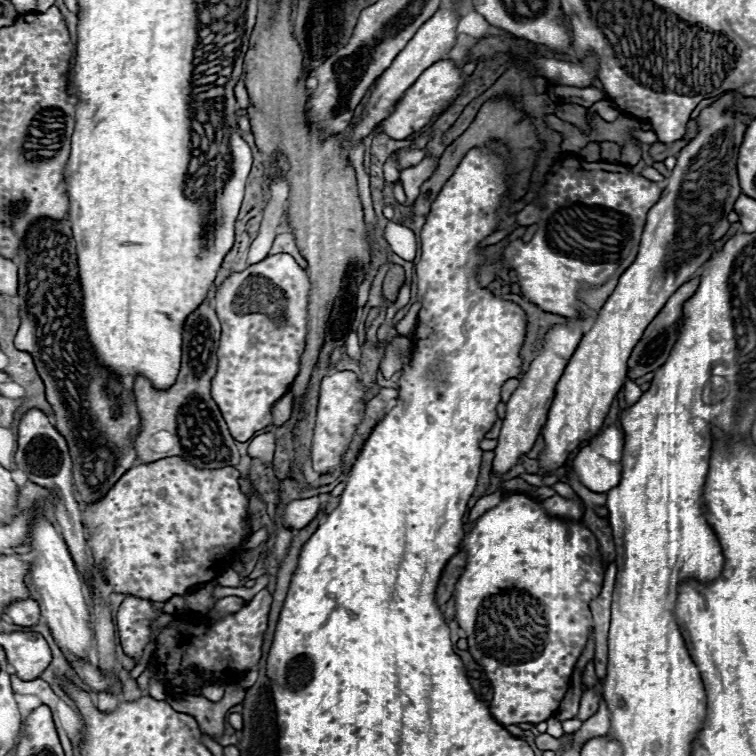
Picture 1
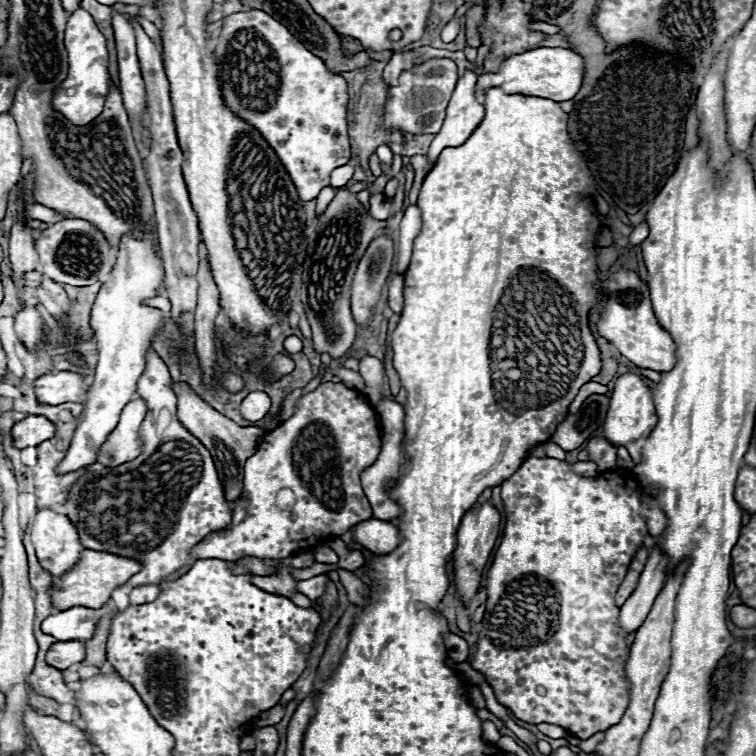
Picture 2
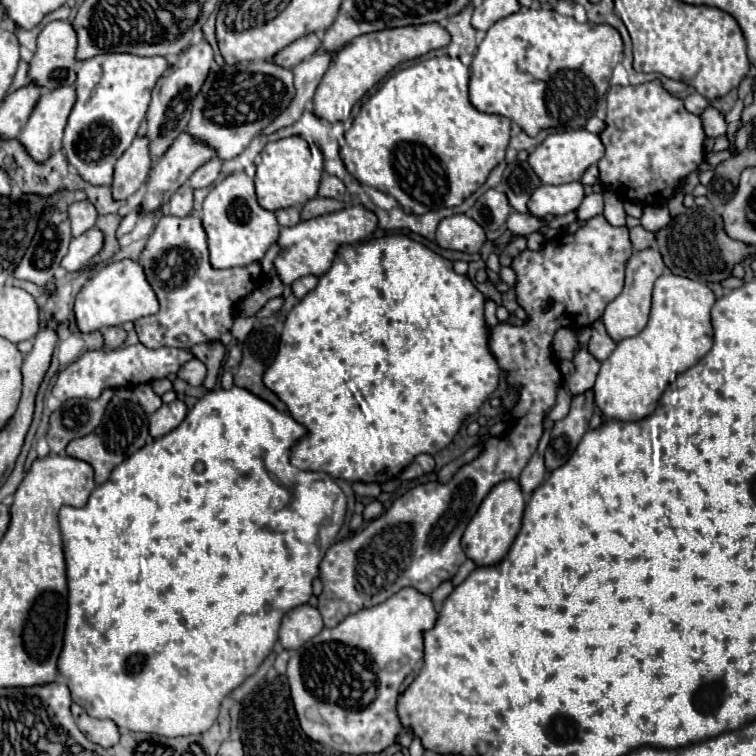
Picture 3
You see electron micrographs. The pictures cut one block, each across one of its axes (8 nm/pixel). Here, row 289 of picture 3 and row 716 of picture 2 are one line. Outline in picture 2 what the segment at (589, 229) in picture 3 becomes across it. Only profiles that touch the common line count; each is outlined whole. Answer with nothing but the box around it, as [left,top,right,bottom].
[472,458,648,740]

